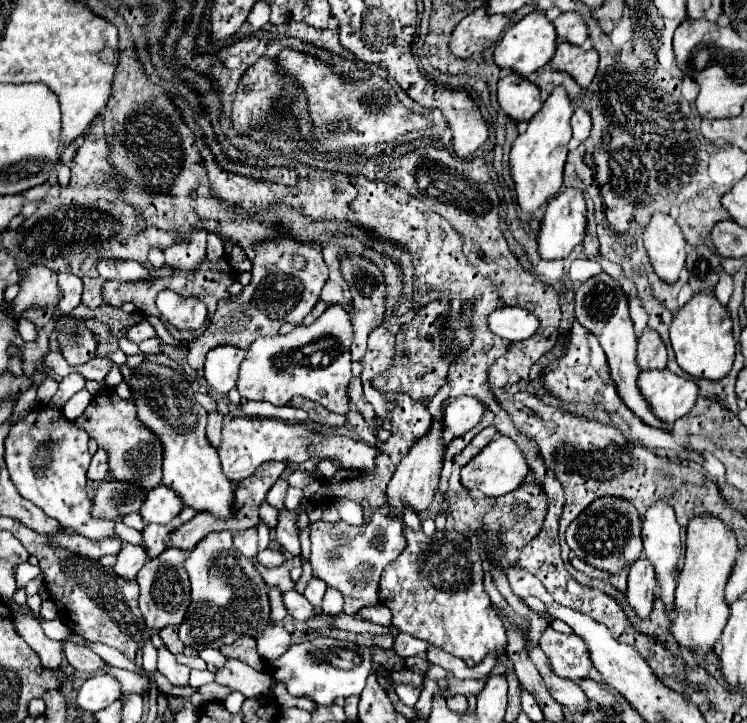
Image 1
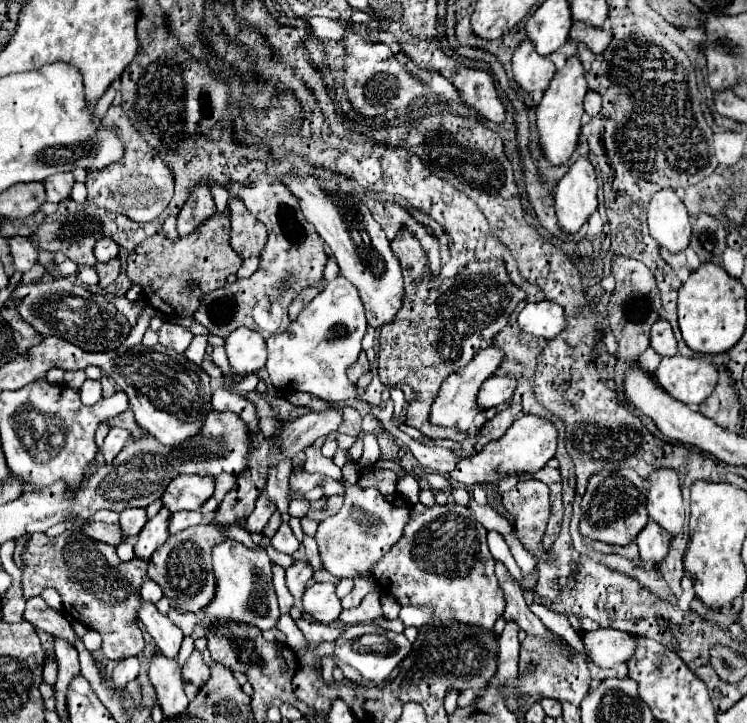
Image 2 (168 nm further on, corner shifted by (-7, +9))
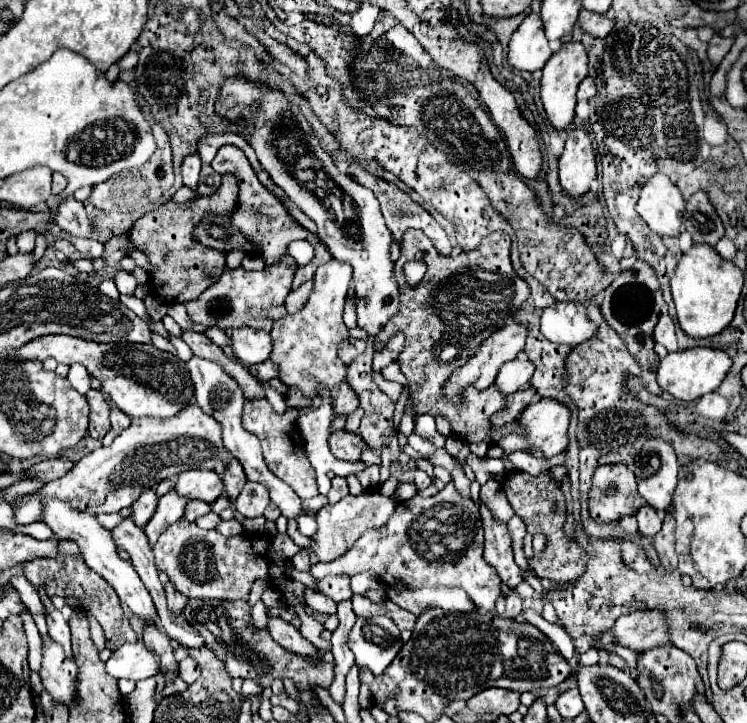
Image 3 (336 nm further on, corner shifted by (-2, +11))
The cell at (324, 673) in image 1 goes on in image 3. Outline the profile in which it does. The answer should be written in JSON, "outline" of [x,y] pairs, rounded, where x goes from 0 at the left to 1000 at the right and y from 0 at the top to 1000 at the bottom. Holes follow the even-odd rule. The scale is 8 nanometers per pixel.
{"outline":[[[481,853],[467,876],[467,898],[481,923],[491,923],[499,934],[510,934],[534,903],[539,887],[529,862],[515,853]]]}

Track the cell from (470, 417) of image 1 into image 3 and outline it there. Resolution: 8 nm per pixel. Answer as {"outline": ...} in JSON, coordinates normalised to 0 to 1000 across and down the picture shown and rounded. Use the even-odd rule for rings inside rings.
{"outline":[[[700,494],[700,497],[687,497],[687,499],[679,499],[671,505],[668,516],[665,516],[665,524],[663,524],[663,535],[679,549],[695,538],[700,538],[708,527],[708,521],[714,519],[716,508],[714,502]],[[684,508],[684,510],[681,510]]]}

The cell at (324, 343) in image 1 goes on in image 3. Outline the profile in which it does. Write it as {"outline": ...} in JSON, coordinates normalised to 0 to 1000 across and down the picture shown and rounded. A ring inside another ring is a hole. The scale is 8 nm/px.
{"outline":[[[443,358],[438,367],[427,369],[422,383],[422,397],[414,408],[408,425],[392,436],[382,436],[363,455],[365,483],[360,499],[365,499],[373,510],[373,524],[387,533],[403,538],[403,544],[414,552],[427,546],[427,538],[448,538],[462,527],[465,508],[454,499],[451,483],[467,469],[467,455],[459,447],[459,425],[465,414],[465,402],[470,394],[470,369],[451,358]]]}

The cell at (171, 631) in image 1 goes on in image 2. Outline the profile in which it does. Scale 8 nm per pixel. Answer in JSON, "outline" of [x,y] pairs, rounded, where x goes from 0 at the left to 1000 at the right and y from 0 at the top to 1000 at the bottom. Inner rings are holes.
{"outline":[[[228,840],[225,853],[230,856],[230,862],[236,867],[241,867],[246,873],[246,878],[257,878],[260,876],[260,867],[265,864],[265,853],[260,848],[254,848],[254,845],[238,845],[238,842]]]}

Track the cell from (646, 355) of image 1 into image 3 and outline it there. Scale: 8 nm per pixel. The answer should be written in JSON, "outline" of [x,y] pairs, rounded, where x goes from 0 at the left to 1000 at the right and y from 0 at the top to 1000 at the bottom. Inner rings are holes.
{"outline":[[[885,436],[882,438],[882,447],[877,450],[877,458],[874,458],[874,469],[877,469],[877,474],[890,477],[893,485],[906,485],[904,450],[901,450],[901,444],[898,444],[896,436]]]}

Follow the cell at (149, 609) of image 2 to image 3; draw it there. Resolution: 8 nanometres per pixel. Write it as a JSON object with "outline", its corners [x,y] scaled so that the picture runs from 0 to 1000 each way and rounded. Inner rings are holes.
{"outline":[[[60,690],[60,715],[58,715],[58,723],[63,723],[71,737],[79,743],[79,746],[98,746],[106,757],[108,757],[108,765],[114,770],[114,779],[130,790],[146,809],[151,809],[151,815],[157,817],[159,828],[173,840],[173,845],[178,851],[183,851],[191,862],[205,862],[207,864],[207,856],[210,856],[210,848],[207,848],[207,837],[205,837],[205,828],[199,826],[199,817],[194,815],[191,804],[186,801],[183,790],[178,787],[175,779],[159,773],[157,768],[157,754],[151,751],[149,746],[149,737],[143,732],[138,732],[124,712],[119,710],[108,710],[108,707],[100,707],[95,704],[90,696],[82,696],[82,693],[71,693],[71,690]]]}

